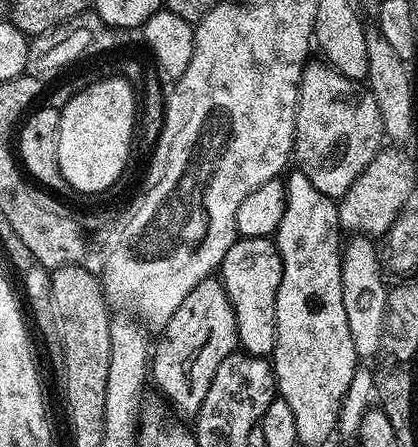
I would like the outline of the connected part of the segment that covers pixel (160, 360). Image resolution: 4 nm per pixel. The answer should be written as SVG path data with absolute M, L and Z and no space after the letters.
M209 277L194 285L190 289L190 293L186 293L182 305L178 305L178 309L174 309L174 317L170 317L170 321L164 326L159 339L160 344L157 347L155 344L150 355L151 382L154 381L160 386L159 394L173 408L179 409L185 416L195 416L206 398L207 390L210 389L211 381L214 380L218 365L221 365L222 361L225 361L226 357L235 352L238 347L236 314L232 308L232 302L228 299L228 294L224 292L223 282L219 278Z

